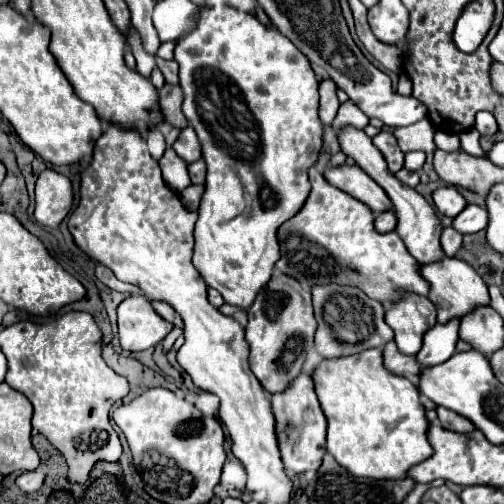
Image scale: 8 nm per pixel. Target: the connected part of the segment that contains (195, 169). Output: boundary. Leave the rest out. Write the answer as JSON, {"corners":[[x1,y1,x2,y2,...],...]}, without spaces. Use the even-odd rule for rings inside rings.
{"corners":[[196,160,192,164,188,164,188,174,192,184,204,184,206,180,206,164,202,160]]}

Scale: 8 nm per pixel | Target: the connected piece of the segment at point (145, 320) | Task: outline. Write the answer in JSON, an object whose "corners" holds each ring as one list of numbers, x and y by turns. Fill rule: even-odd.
{"corners":[[128,296,118,306,118,332,120,346,128,352,148,350,164,340,174,326,158,316,144,296]]}

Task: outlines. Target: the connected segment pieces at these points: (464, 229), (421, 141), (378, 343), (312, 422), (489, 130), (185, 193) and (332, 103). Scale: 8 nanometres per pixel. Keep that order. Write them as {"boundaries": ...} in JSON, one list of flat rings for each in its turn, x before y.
{"boundaries":[[[468,204,454,220,452,220,452,228,460,234,474,234,484,230,488,224,488,212,480,206]],[[428,118,412,124,412,126,404,126,404,128,396,128,394,136,398,140,398,146,402,152,412,152,412,150,422,150,422,152,434,152,434,126,428,122]],[[336,284,314,286,312,306,318,322,314,346,316,346,316,352,326,360,350,356,366,348,384,348,390,340,394,340,392,328,384,322,382,304,376,300,370,300,358,288,336,286]],[[302,372,298,378,288,382,288,390,282,390,280,394,270,394,270,402,276,418,276,438,280,446,280,456,288,474,318,470,326,454,326,416,322,414,322,408,318,404,312,376]],[[478,112,474,126,476,126,476,130,478,130,482,136,492,136,492,134,498,132,496,118,492,118,490,112]],[[188,186,180,192,180,200,184,204,186,210,198,210,200,204,200,196,202,196,202,186]],[[332,80,320,82,320,118,324,126,330,126,338,112,338,98,336,98,336,84]]]}

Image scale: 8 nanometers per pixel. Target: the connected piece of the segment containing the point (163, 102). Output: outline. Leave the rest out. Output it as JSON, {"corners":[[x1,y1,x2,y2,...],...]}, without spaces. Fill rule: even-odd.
{"corners":[[164,84,164,88,158,92,160,94,160,112,164,116,164,122,168,122,174,128,186,128,188,122,182,114,182,88,180,86,172,86,172,84]]}

